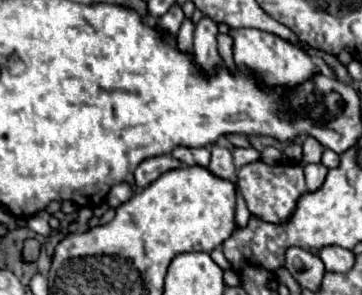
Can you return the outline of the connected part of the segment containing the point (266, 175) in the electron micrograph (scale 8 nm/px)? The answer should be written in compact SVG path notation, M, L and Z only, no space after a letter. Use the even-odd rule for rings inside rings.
M308 137L304 141L304 159L300 163L280 163L280 165L266 165L262 159L254 161L254 163L248 163L240 169L238 173L238 189L246 201L246 207L250 209L250 213L260 219L260 221L266 221L266 223L274 223L274 225L284 225L292 219L294 211L296 211L296 205L298 205L298 199L306 193L306 185L304 185L304 165L308 161L318 161L320 153L324 151L324 147ZM308 153L316 153L316 155L308 155Z

